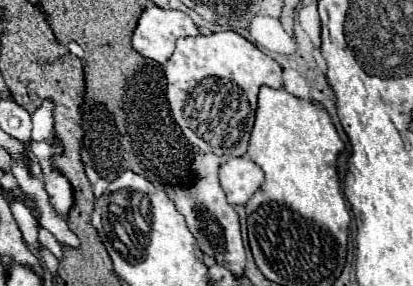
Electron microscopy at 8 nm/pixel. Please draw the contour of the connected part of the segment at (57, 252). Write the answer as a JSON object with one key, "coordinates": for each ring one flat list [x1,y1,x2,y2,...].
{"coordinates":[[40,227,40,243,60,261,62,259,62,255,64,255,64,251,62,251,62,245,50,235,50,231,42,231,42,227]]}

